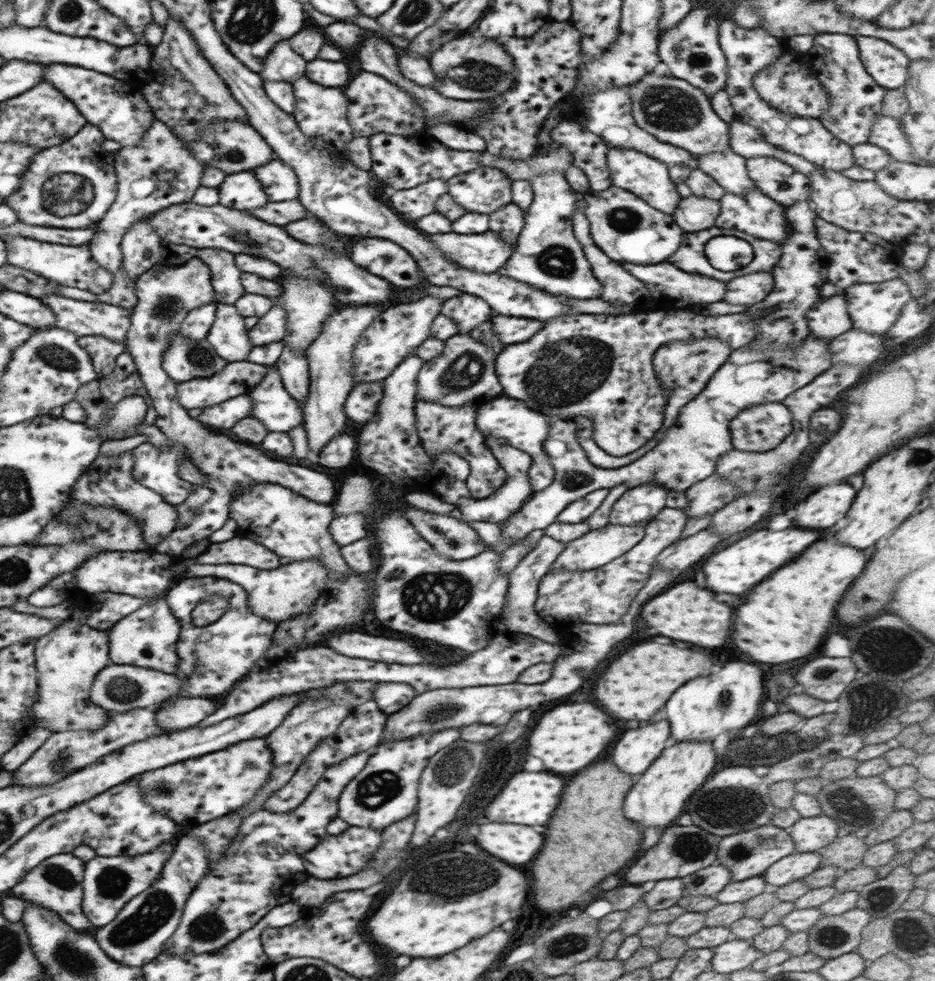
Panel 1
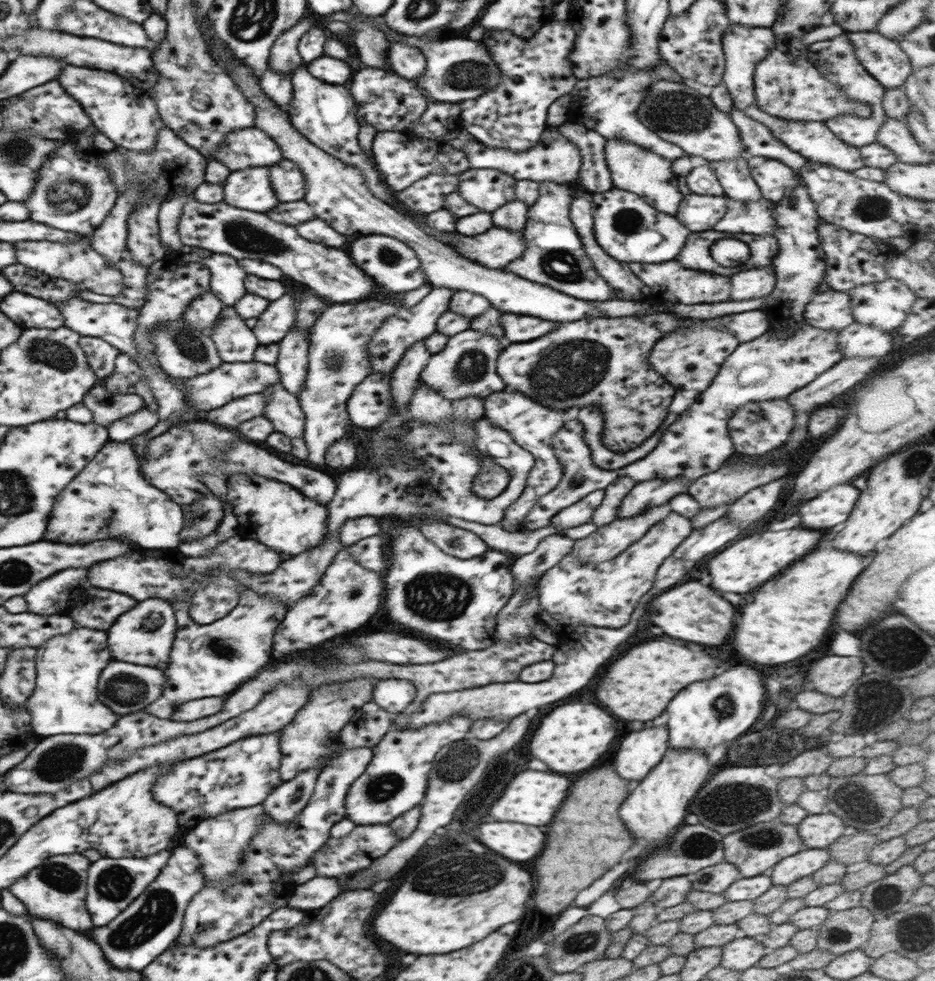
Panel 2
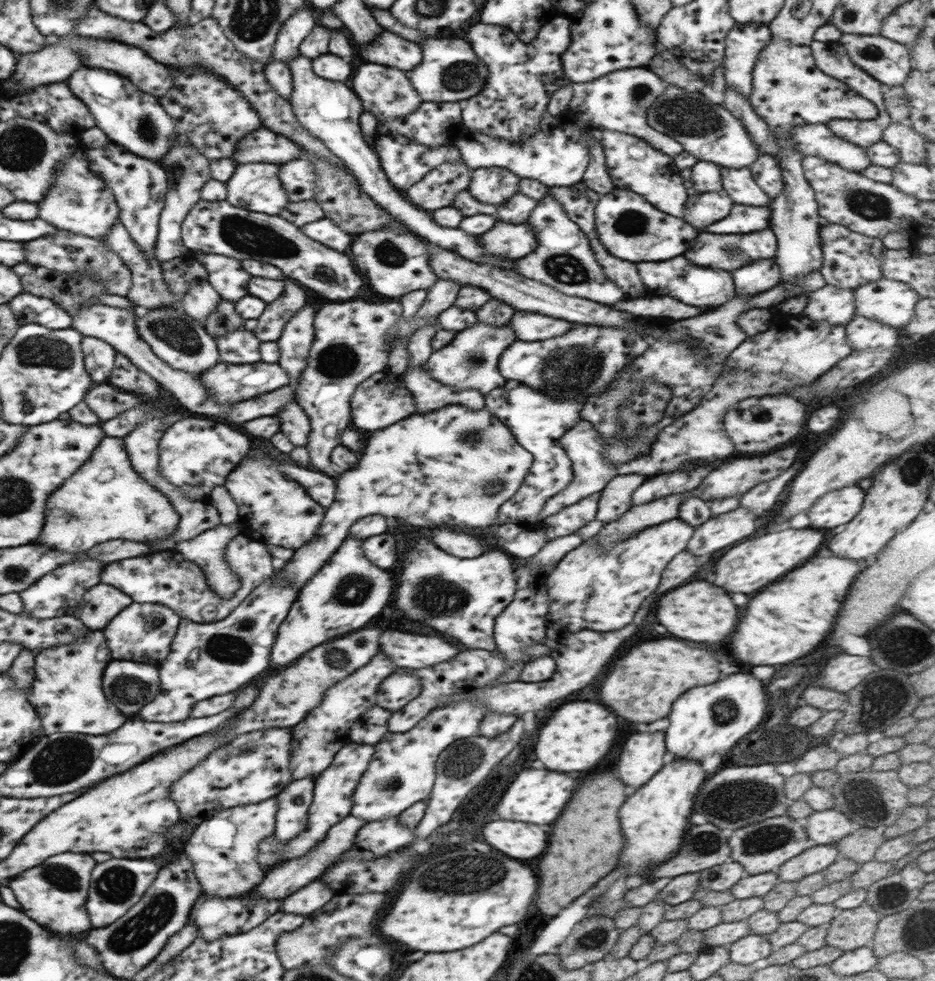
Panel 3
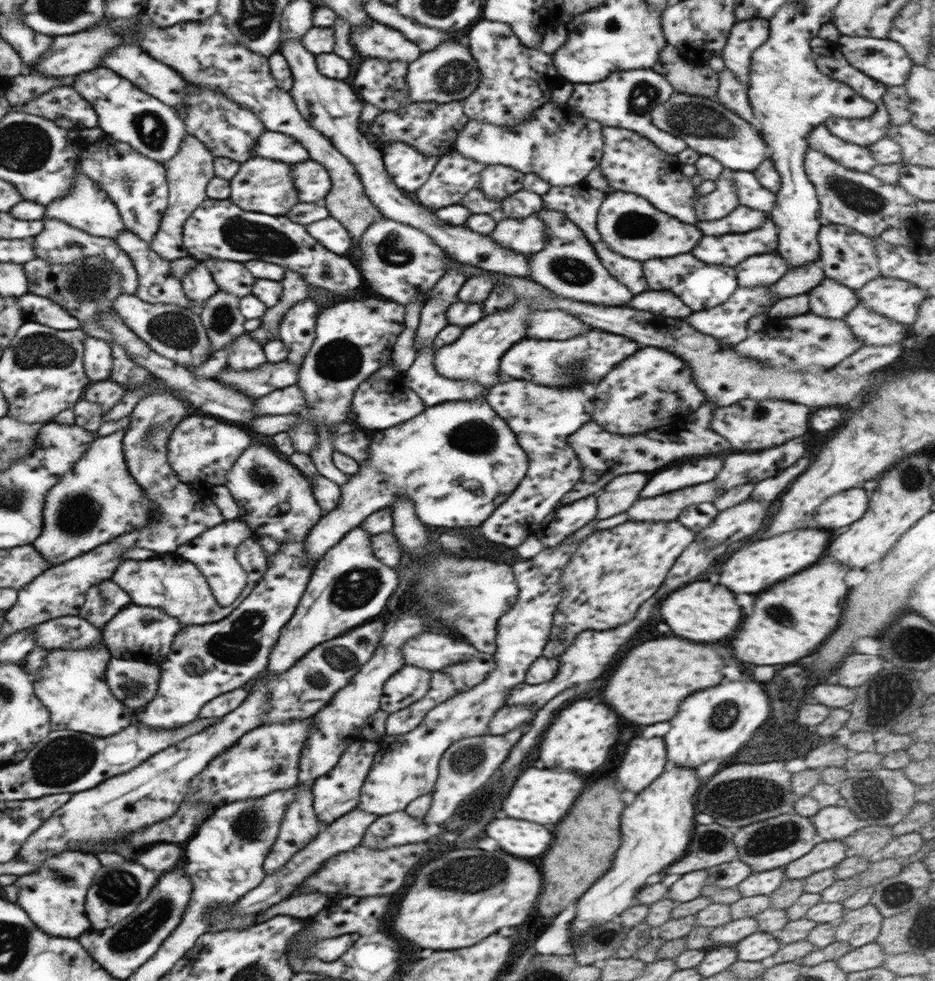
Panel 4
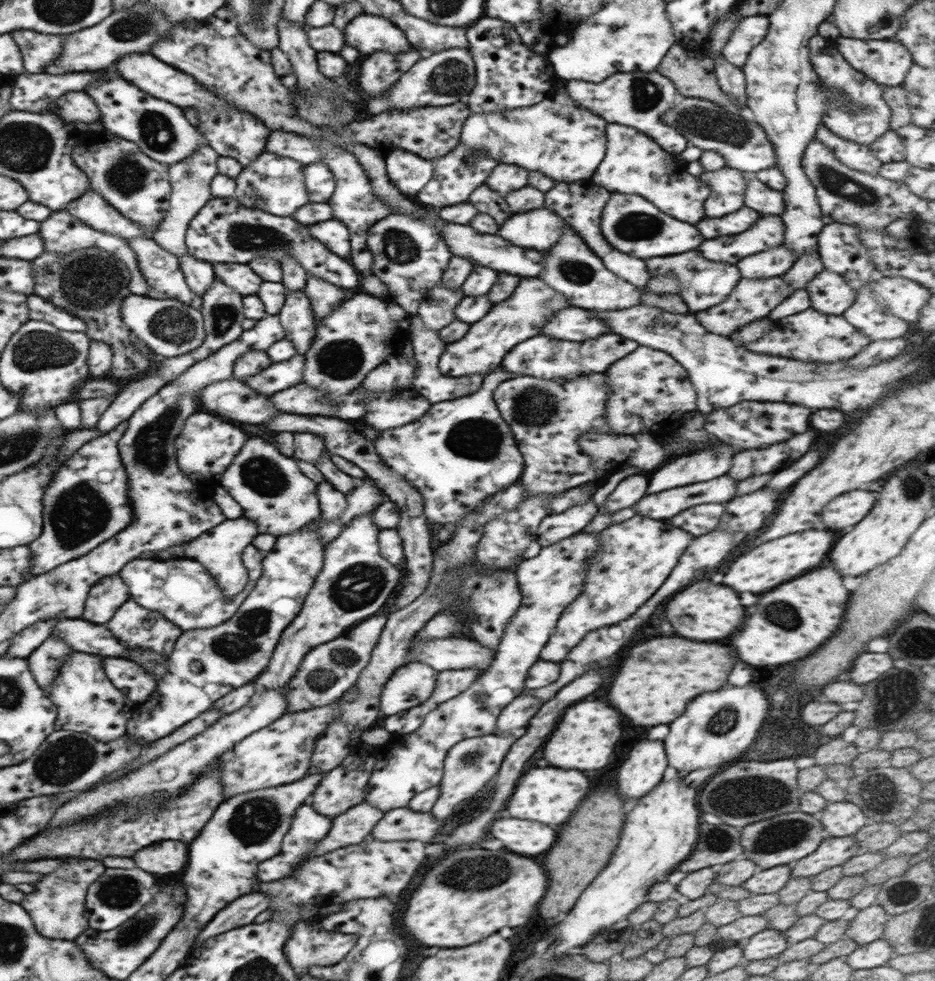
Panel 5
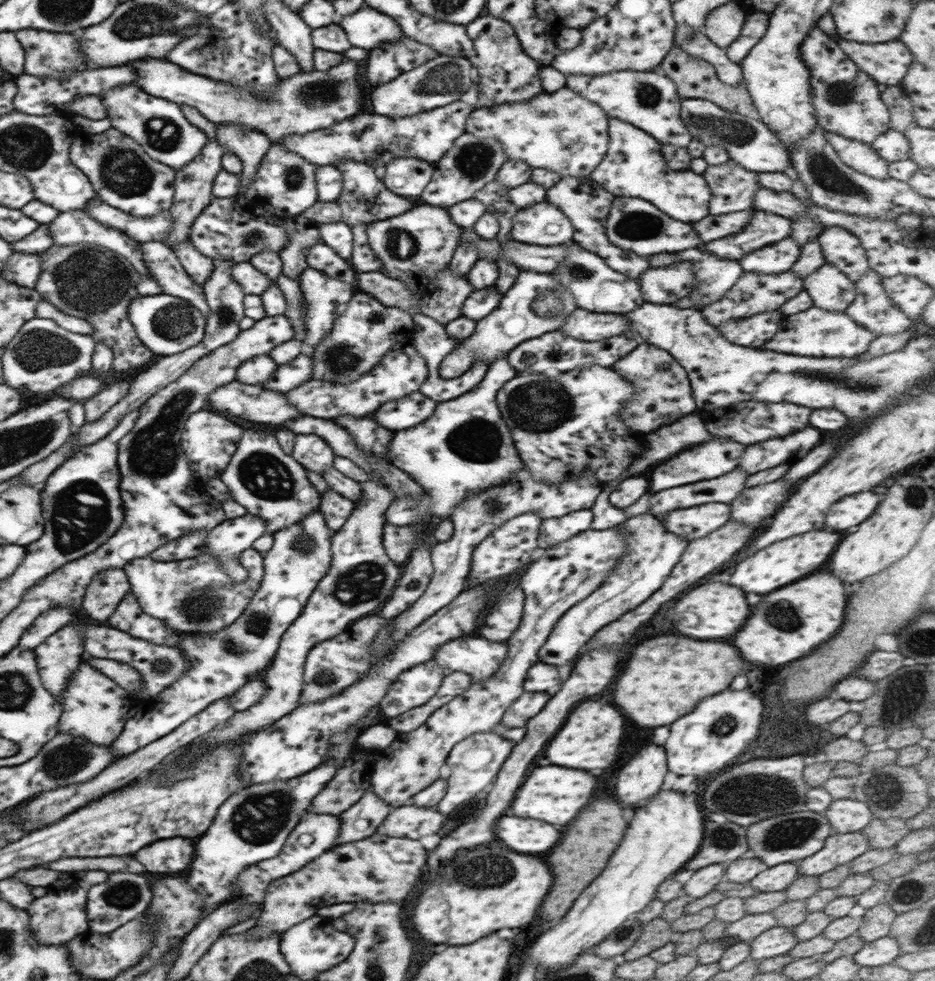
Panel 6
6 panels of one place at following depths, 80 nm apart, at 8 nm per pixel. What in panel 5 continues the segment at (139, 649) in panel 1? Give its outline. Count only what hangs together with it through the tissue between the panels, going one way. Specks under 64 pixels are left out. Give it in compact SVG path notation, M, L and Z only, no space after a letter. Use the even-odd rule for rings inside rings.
M131 598L103 625L129 648L139 646L166 655L172 652L184 632L160 613L142 608Z

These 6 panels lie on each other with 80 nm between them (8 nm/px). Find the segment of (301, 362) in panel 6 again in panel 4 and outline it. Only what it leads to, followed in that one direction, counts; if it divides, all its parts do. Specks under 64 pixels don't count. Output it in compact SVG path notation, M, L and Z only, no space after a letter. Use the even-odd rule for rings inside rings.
M288 360L280 363L266 362L256 370L242 370L242 372L228 367L224 368L222 374L216 376L214 380L232 389L238 389L238 392L246 397L258 399L274 390L296 385L300 367L288 363Z

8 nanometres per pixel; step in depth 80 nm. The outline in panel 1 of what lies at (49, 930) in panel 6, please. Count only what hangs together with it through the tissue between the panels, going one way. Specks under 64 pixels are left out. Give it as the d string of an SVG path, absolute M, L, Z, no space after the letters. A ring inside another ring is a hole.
M74 854L55 855L42 860L30 873L26 874L26 878L23 878L20 884L16 884L12 888L12 892L16 894L16 898L24 902L32 902L32 904L40 906L44 910L58 914L66 924L77 931L81 931L92 925L85 918L83 912L81 882L84 877L84 870L84 860L74 856Z

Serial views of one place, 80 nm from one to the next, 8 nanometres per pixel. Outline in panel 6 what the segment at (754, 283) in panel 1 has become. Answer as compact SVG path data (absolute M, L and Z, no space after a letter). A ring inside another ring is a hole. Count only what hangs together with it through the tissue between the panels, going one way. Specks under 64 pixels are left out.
M786 237L772 246L764 246L754 254L748 254L740 260L744 272L758 272L758 274L780 274L790 270L798 260L801 247L797 242Z

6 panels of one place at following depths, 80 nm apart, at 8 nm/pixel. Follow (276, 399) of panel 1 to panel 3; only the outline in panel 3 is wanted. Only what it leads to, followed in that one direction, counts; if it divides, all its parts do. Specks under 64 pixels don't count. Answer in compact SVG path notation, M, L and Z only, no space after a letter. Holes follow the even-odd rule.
M296 402L285 404L274 417L280 419L280 432L290 439L294 446L306 446L310 436L310 420Z

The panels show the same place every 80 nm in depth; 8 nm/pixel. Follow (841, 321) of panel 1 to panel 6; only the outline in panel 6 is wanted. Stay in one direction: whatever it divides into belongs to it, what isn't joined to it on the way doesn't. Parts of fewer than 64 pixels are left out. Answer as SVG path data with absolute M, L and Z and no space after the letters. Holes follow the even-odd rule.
M830 263L804 278L803 290L822 310L845 311L856 296L855 282Z

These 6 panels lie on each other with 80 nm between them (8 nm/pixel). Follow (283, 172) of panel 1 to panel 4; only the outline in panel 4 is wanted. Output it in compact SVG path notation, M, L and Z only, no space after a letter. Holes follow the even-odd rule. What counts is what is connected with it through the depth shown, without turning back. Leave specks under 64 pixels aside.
M308 159L291 166L291 177L299 202L323 203L332 183L328 169Z

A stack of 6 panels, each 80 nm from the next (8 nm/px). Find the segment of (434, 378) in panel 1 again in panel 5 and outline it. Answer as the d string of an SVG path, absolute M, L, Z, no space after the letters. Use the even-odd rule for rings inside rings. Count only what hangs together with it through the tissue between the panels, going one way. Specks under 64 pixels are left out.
M537 276L522 277L508 298L493 305L484 318L470 325L463 338L447 344L438 364L440 373L452 379L466 378L474 374L486 377L500 366L508 350L532 338L532 334L538 334L552 313L568 306L570 304L567 298L550 288L544 280L540 280Z

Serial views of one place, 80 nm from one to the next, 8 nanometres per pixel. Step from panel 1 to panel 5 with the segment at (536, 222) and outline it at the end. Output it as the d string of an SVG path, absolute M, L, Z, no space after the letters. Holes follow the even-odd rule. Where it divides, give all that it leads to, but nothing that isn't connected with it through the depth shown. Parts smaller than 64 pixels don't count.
M570 225L563 228L560 240L545 251L543 269L537 277L557 293L563 294L570 306L580 306L586 310L624 310L640 302L640 292L632 284L606 270L602 259L590 250L585 240Z

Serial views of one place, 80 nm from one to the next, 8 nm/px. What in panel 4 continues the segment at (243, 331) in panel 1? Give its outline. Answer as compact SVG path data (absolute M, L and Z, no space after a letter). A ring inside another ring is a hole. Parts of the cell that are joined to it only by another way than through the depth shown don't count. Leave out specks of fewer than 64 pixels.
M248 332L233 338L224 347L231 348L228 365L233 370L256 370L267 362L263 346Z

